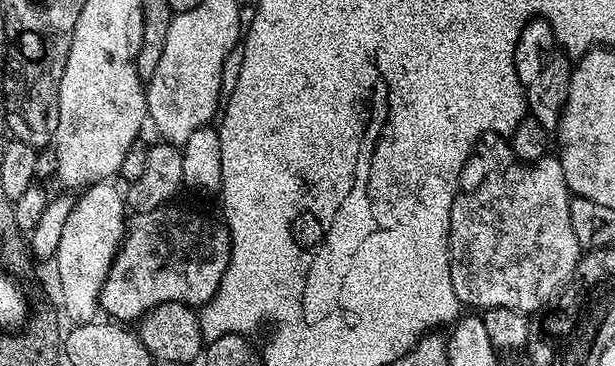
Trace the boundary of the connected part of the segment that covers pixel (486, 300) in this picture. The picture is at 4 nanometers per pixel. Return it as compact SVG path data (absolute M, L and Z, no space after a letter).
M487 138L475 145L474 154L465 162L459 179L459 192L455 195L451 211L451 277L453 278L453 294L457 294L460 305L471 310L488 308L508 308L524 314L538 313L546 309L555 297L567 287L567 281L575 273L581 259L581 249L577 242L577 234L573 234L573 222L569 222L569 206L573 199L567 190L565 170L561 170L561 162L554 155L548 154L537 164L525 164L513 154L510 143L503 138Z

